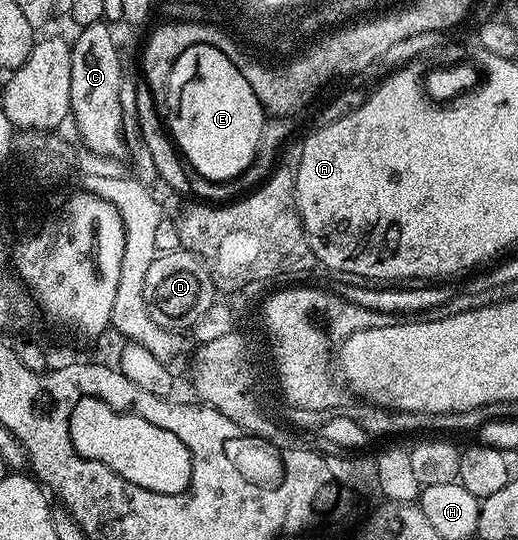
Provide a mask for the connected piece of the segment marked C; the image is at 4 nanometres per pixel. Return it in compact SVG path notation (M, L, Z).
M105 20L91 25L83 25L77 30L78 38L73 38L70 47L72 59L72 99L70 111L75 119L75 126L79 128L81 144L87 150L99 153L100 156L125 158L126 153L126 121L127 114L122 111L120 103L120 83L122 82L122 66L124 59L118 55L118 45L114 42L115 31Z

